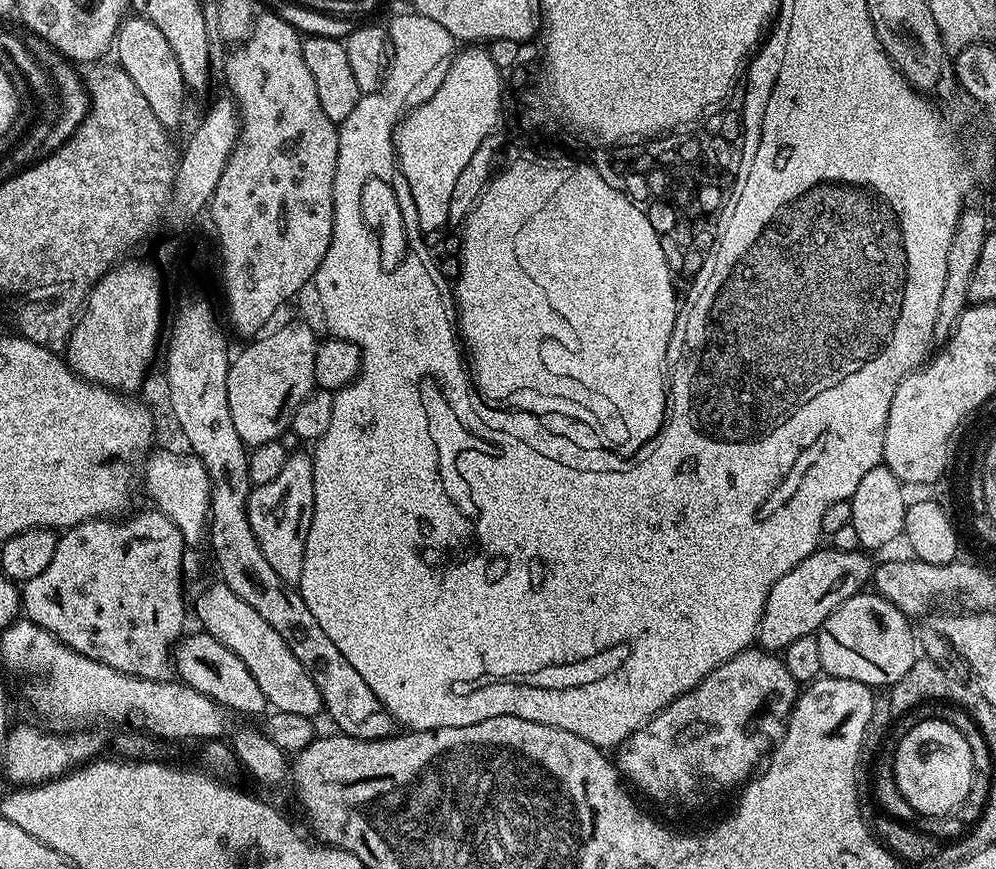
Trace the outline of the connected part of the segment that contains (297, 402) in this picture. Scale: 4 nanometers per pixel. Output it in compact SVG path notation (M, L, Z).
M296 320L293 324L284 324L281 328L273 327L255 337L240 353L231 357L226 378L226 394L230 414L242 418L242 435L249 449L262 446L271 440L280 440L283 432L287 433L292 426L292 419L302 406L305 398L316 388L314 378L314 354L318 343L318 335L308 324Z

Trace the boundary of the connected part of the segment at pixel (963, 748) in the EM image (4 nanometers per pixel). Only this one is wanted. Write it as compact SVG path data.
M920 720L896 744L896 760L891 761L902 798L910 802L913 813L921 817L945 816L970 794L972 759L970 742L962 738L959 727L948 720Z

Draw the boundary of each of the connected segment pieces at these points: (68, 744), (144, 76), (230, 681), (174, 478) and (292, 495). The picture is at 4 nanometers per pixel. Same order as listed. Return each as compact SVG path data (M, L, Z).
M13 723L8 729L8 737L2 746L4 752L4 776L12 786L44 784L47 780L57 780L99 757L104 740L96 730L72 730L67 734L57 734L47 727L35 728L32 724Z
M133 15L121 23L120 29L116 31L116 42L114 45L114 56L118 59L119 67L130 74L130 79L134 86L146 98L146 103L150 105L150 111L154 118L162 122L162 126L169 130L175 130L180 124L180 119L184 116L184 85L182 69L178 66L178 60L174 52L170 50L170 45L166 42L166 37L161 33L153 22L150 22L139 15Z
M196 630L193 636L185 635L177 643L174 649L174 672L183 683L206 694L211 700L219 700L233 713L245 712L246 715L255 717L265 711L264 695L258 688L258 682L254 682L254 674L246 670L246 662L242 662L234 650L222 646L222 642L218 642L218 638L208 632Z
M153 451L146 460L146 476L148 472L148 496L153 500L155 507L178 526L182 534L185 545L192 546L205 539L206 525L208 522L208 507L210 506L210 496L212 494L212 483L206 472L206 466L198 457L193 456L191 451L184 452L156 452Z
M293 451L289 455L286 466L282 466L282 474L265 484L257 484L248 496L248 517L254 530L254 538L258 538L258 546L262 546L262 554L266 554L266 562L274 566L274 574L282 578L282 582L296 586L302 578L302 558L306 554L306 534L310 530L310 522L314 514L314 470L313 457L304 452Z

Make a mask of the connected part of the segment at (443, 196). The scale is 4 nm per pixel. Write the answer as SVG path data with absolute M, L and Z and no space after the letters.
M468 46L449 66L430 99L411 110L392 132L399 171L407 180L422 232L431 234L448 224L448 207L460 168L486 130L500 122L504 80L482 46Z

